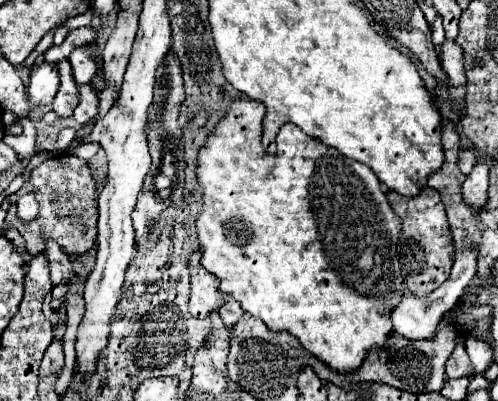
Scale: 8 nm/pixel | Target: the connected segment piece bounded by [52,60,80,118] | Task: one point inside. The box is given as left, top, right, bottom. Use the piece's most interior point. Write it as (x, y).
(66, 100)

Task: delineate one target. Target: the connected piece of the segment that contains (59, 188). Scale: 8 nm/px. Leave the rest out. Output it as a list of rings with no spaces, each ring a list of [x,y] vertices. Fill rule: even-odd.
[[[56,156],[32,170],[32,180],[26,182],[16,194],[8,198],[10,208],[2,230],[16,228],[26,242],[26,252],[32,256],[44,254],[48,240],[60,244],[62,252],[68,256],[82,256],[96,246],[98,236],[98,200],[96,200],[96,180],[90,172],[86,160],[76,156]],[[24,194],[34,194],[40,204],[40,216],[32,224],[24,224],[16,216],[16,202]]]

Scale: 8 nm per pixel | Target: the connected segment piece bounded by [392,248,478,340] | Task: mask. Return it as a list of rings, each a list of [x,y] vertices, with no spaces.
[[[464,248],[456,256],[456,266],[452,266],[450,278],[440,288],[436,288],[436,292],[432,292],[432,296],[414,298],[412,294],[404,294],[400,306],[392,310],[392,322],[394,322],[396,334],[400,334],[400,336],[404,336],[408,340],[432,340],[434,334],[436,334],[438,324],[444,320],[444,314],[458,304],[460,294],[464,292],[468,282],[474,278],[474,274],[476,274],[476,258],[478,258],[476,248]]]

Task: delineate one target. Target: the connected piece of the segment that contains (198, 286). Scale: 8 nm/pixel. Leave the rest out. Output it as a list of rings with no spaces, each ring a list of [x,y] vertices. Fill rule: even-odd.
[[[196,252],[190,260],[190,314],[196,318],[206,318],[212,312],[218,312],[226,302],[226,296],[218,290],[218,280],[214,274],[202,268],[202,254]]]

